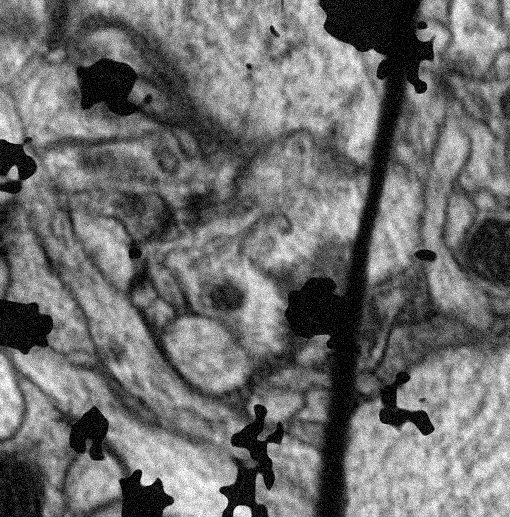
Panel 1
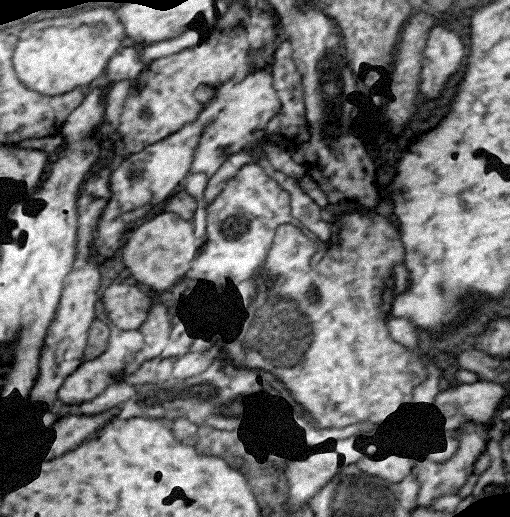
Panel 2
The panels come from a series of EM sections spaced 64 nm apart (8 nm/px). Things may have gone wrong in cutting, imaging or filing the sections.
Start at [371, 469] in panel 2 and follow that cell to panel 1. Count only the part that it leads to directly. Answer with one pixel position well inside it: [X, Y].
[461, 215]

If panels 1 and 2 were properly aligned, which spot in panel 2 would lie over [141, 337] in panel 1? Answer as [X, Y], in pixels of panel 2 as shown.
[157, 193]

